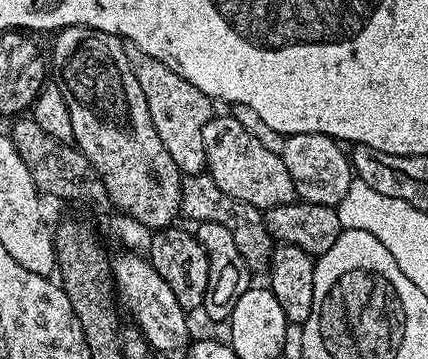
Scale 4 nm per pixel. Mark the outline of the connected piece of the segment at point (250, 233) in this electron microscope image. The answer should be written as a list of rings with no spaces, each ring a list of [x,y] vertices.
[[[208,172],[186,176],[181,182],[181,211],[187,218],[194,217],[194,222],[210,221],[227,227],[228,233],[235,239],[239,252],[246,260],[250,273],[264,274],[272,260],[275,242],[265,226],[265,214],[251,203],[243,203],[227,191],[223,191],[209,176]]]

